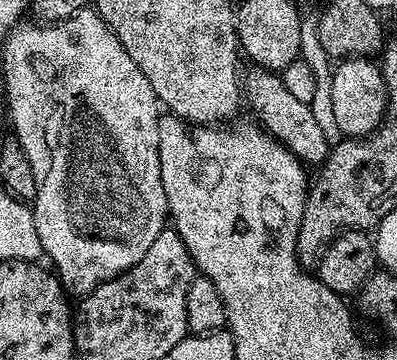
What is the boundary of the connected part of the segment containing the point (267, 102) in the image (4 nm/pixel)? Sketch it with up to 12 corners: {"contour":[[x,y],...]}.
{"contour":[[274,70],[243,77],[243,97],[265,132],[306,166],[331,140],[314,106],[299,103]]}

